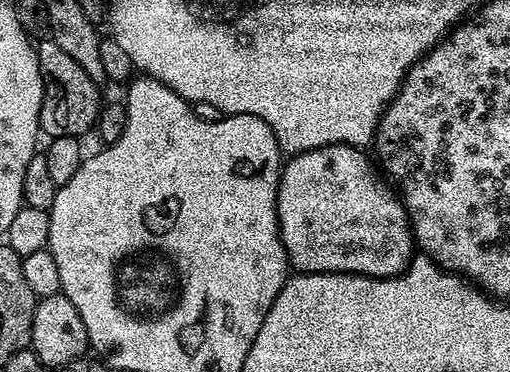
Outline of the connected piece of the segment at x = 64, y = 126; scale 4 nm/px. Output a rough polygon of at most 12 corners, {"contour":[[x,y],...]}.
{"contour":[[52,38],[36,45],[40,131],[84,137],[101,113],[93,80]]}

